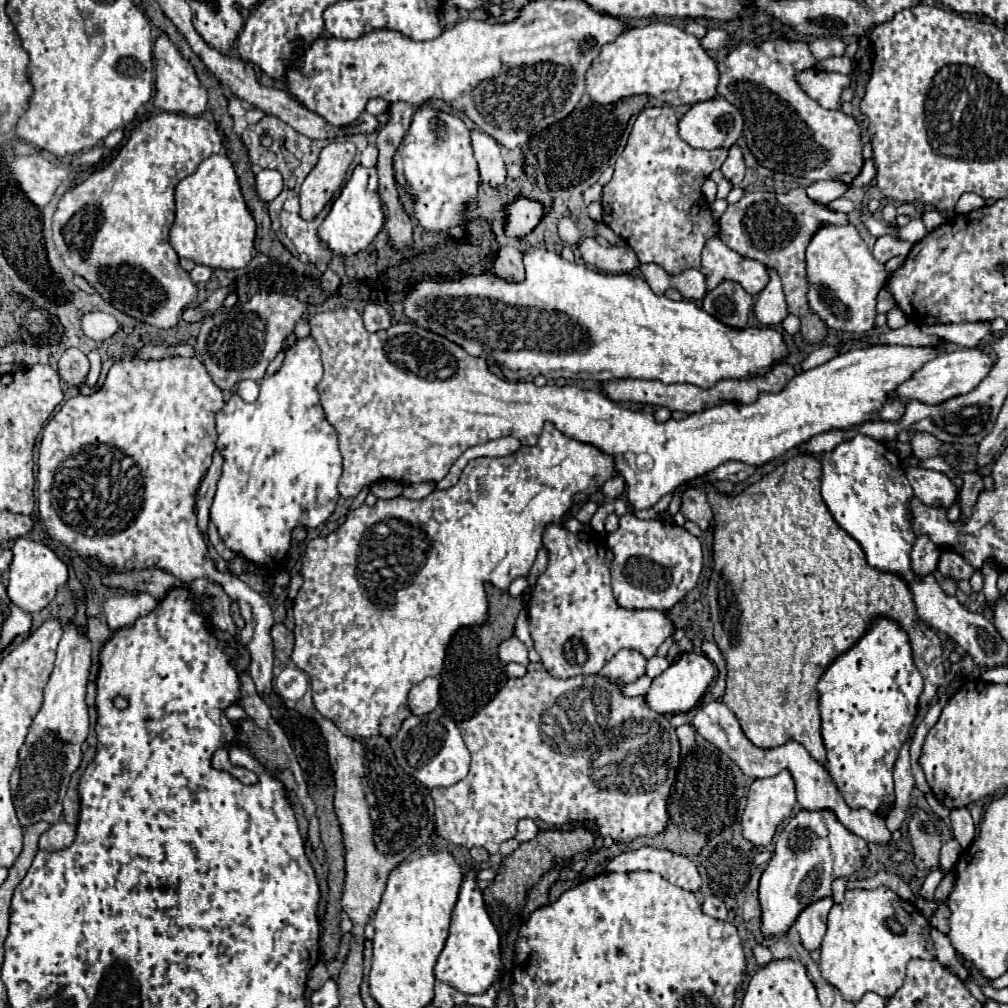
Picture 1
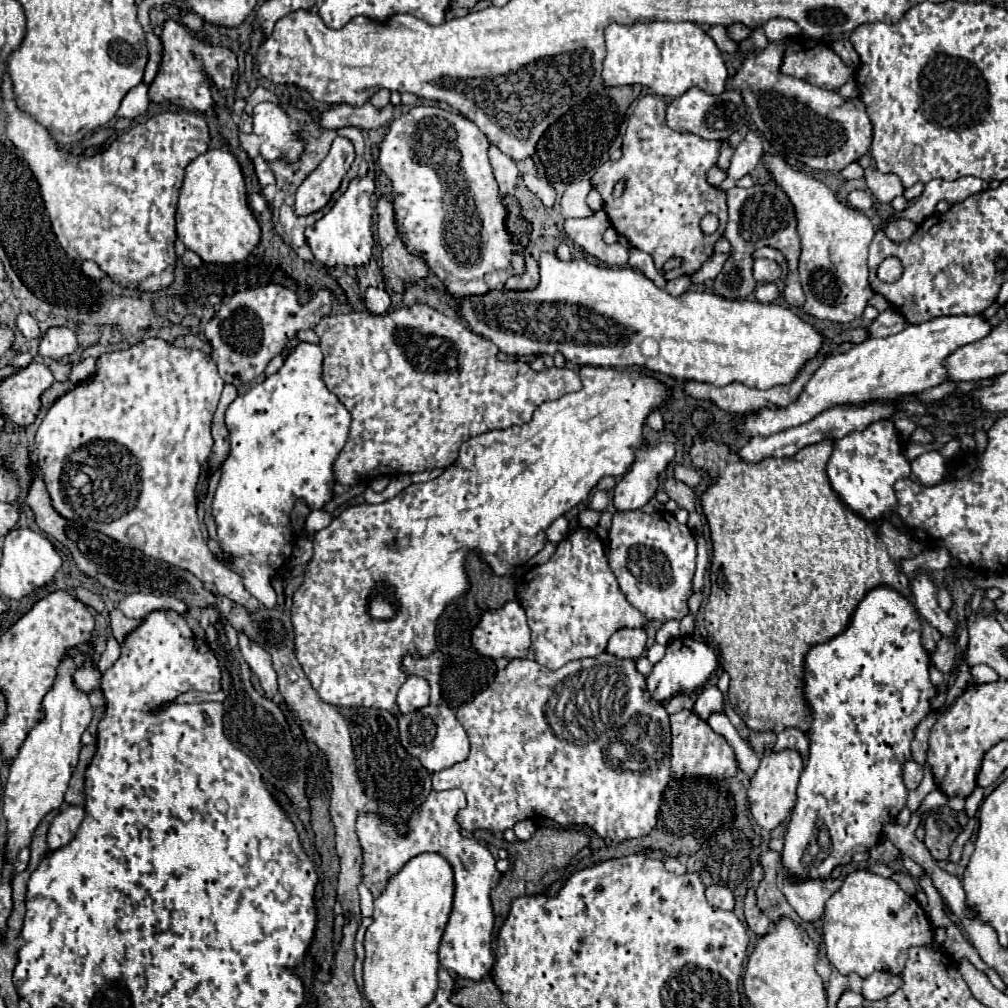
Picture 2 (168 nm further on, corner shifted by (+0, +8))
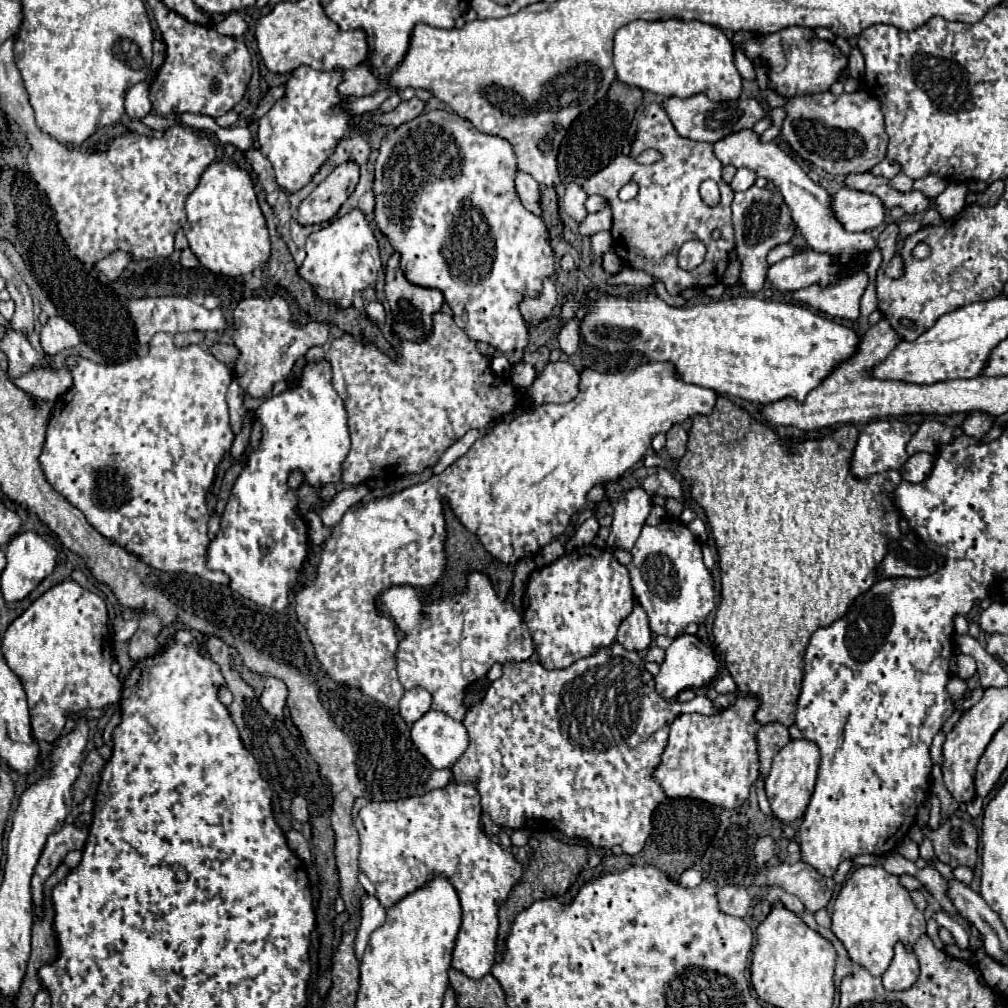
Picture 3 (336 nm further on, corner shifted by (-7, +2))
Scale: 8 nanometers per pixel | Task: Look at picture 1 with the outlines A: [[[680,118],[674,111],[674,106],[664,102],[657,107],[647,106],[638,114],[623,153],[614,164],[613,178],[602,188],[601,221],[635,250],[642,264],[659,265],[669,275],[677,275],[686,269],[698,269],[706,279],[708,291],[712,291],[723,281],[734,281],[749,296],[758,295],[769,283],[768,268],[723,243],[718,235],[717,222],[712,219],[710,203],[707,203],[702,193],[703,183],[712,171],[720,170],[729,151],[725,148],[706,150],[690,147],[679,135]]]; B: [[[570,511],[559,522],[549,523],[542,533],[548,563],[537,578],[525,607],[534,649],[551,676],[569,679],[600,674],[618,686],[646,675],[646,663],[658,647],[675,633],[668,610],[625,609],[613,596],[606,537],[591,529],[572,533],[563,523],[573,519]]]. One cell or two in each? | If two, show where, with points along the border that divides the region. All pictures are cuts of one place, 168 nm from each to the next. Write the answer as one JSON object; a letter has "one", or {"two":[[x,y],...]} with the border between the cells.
{"A":{"two":[[717,234],[713,234],[703,245],[700,269]]},"B":{"two":[[648,659],[637,650],[622,648],[599,671],[600,673]]}}

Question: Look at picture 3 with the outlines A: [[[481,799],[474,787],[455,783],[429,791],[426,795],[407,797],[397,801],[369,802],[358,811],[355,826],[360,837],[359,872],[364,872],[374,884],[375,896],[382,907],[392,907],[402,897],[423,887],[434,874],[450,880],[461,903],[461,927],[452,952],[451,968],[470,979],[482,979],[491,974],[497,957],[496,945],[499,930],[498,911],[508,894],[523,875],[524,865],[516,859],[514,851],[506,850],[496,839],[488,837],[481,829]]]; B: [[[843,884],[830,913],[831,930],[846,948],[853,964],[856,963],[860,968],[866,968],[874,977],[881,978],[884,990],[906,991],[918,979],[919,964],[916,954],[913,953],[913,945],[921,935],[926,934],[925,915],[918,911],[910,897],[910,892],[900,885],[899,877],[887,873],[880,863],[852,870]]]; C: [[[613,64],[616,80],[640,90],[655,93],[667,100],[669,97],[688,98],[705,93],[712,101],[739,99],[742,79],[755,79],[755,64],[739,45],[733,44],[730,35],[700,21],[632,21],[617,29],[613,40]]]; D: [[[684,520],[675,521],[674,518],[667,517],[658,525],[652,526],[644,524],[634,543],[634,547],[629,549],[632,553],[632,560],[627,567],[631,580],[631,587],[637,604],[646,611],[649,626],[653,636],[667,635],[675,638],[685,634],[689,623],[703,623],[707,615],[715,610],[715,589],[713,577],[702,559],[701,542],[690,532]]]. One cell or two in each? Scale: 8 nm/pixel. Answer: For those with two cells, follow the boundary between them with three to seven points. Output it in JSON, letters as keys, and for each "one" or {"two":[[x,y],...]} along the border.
{"A":"one","B":{"two":[[912,950],[905,948],[899,942],[894,947],[892,958],[881,978]]},"C":{"two":[[733,44],[734,66],[743,78]]},"D":"one"}

